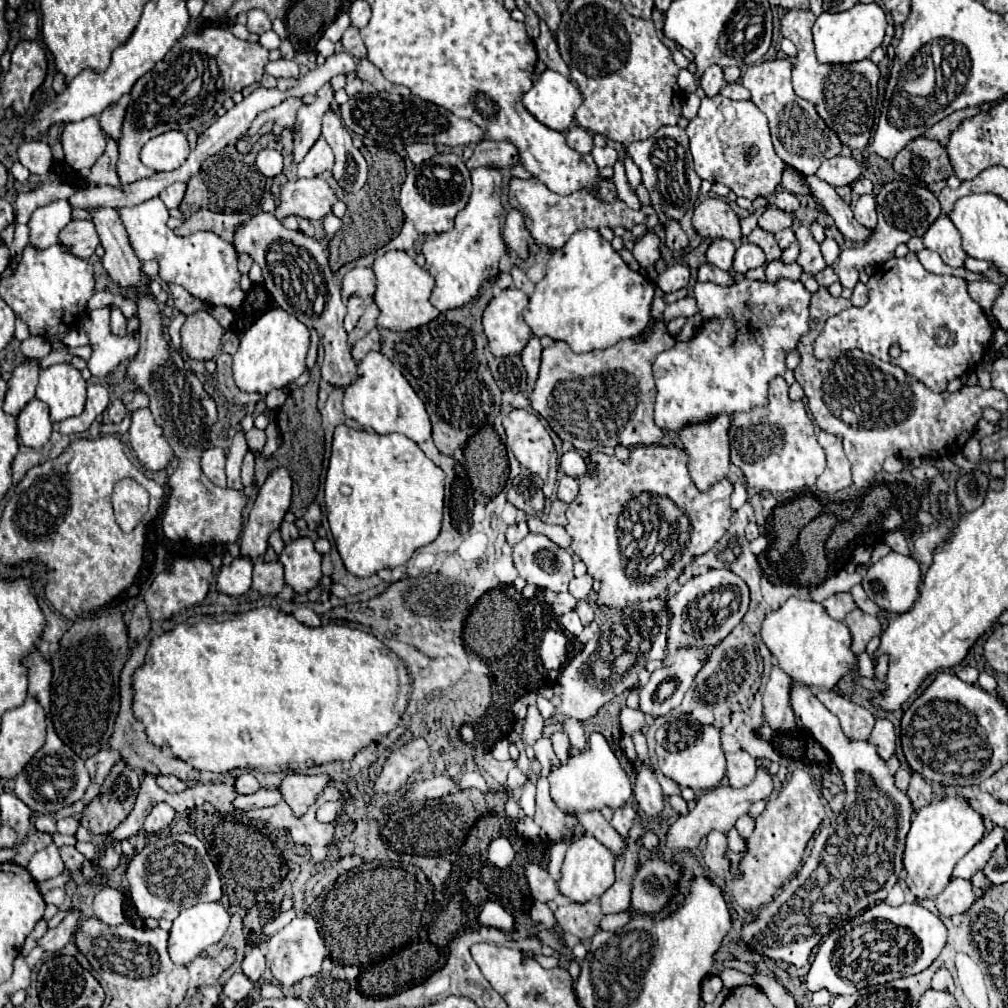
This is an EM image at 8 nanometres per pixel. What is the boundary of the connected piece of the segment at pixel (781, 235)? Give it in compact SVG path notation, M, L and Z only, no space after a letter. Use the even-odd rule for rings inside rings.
M782 229L782 231L774 233L774 237L776 237L776 241L778 241L778 245L780 245L782 249L786 249L788 245L792 245L792 243L796 241L796 235L794 235L792 229Z

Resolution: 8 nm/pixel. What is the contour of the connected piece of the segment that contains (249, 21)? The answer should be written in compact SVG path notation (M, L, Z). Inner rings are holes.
M250 9L250 11L246 13L246 29L248 29L250 33L262 35L264 31L272 29L272 21L268 19L266 11L262 11L262 9Z

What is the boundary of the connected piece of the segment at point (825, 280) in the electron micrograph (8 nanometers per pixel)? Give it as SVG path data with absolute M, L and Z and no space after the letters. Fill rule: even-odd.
M826 267L824 271L816 273L816 275L814 275L814 279L818 281L818 285L824 285L824 287L828 287L828 285L832 285L834 281L838 281L838 275L836 275L836 271L834 271L832 267Z

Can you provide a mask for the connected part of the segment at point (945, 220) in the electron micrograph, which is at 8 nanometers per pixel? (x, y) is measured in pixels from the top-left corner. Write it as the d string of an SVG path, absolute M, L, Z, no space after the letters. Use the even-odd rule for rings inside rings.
M940 215L924 233L924 245L930 251L936 251L942 261L950 267L962 267L968 257L960 245L960 233L950 221L948 215Z

